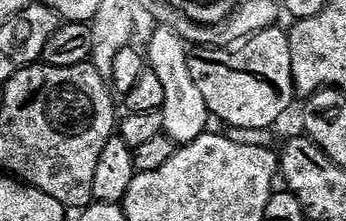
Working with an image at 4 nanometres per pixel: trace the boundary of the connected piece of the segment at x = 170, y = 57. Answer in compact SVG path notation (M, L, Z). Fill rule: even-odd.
M163 25L148 39L146 46L146 63L158 73L158 81L162 81L162 90L166 93L166 101L160 108L164 122L164 134L169 135L177 145L193 143L199 135L208 130L209 113L205 99L202 98L198 85L194 85L194 77L190 77L188 68L189 48L183 39L177 37L171 27Z

